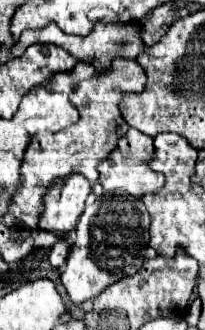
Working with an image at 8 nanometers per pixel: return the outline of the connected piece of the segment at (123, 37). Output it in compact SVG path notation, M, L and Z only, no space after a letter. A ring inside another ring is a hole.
M128 21L128 23L94 23L94 29L86 35L68 35L64 31L58 29L56 23L50 23L42 29L32 29L32 31L24 31L24 35L20 37L20 53L26 51L26 47L34 45L34 43L52 43L56 47L66 49L70 55L78 57L84 63L100 63L102 69L106 69L110 65L112 59L132 59L136 61L136 57L146 49L144 41L142 41L142 23L140 21Z

